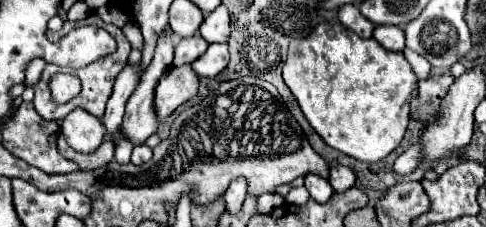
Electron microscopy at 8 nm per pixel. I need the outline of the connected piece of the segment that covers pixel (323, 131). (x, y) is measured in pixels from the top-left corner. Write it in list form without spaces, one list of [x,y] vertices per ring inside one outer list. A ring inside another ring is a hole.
[[[332,22],[318,24],[306,38],[290,42],[284,62],[284,82],[320,138],[362,162],[378,162],[402,142],[410,120],[410,102],[418,96],[418,76],[402,52],[386,50],[374,38],[360,38],[342,24]]]

